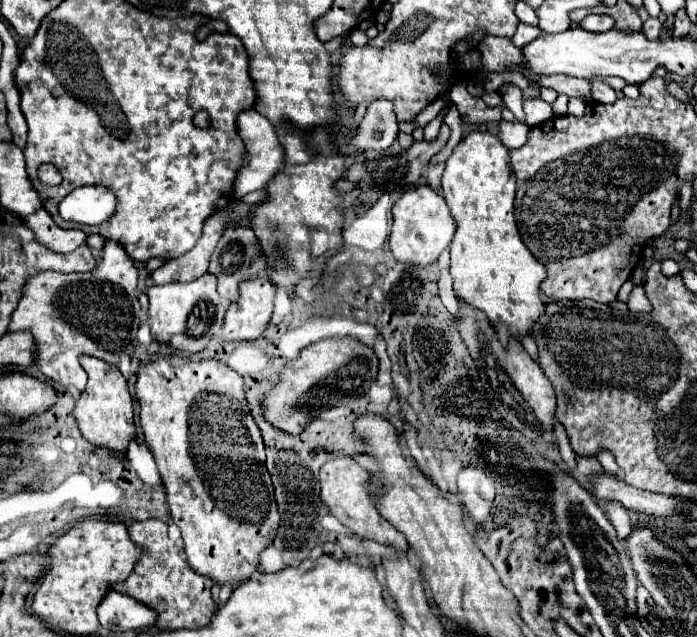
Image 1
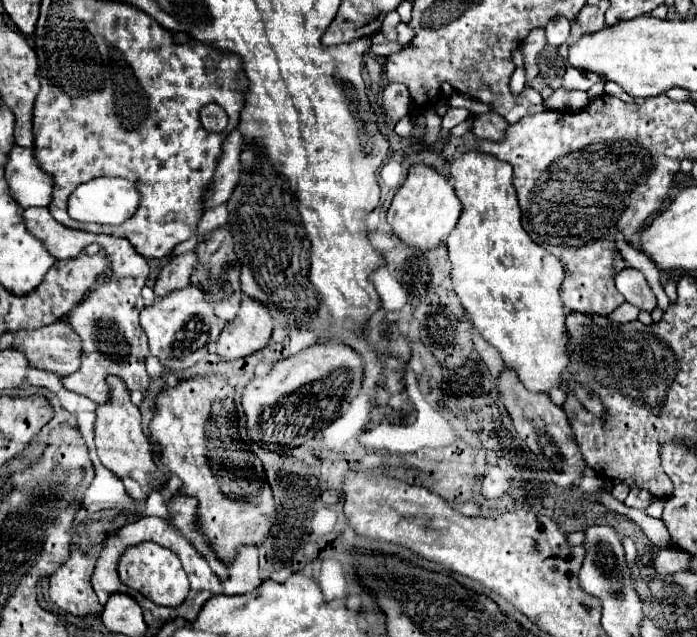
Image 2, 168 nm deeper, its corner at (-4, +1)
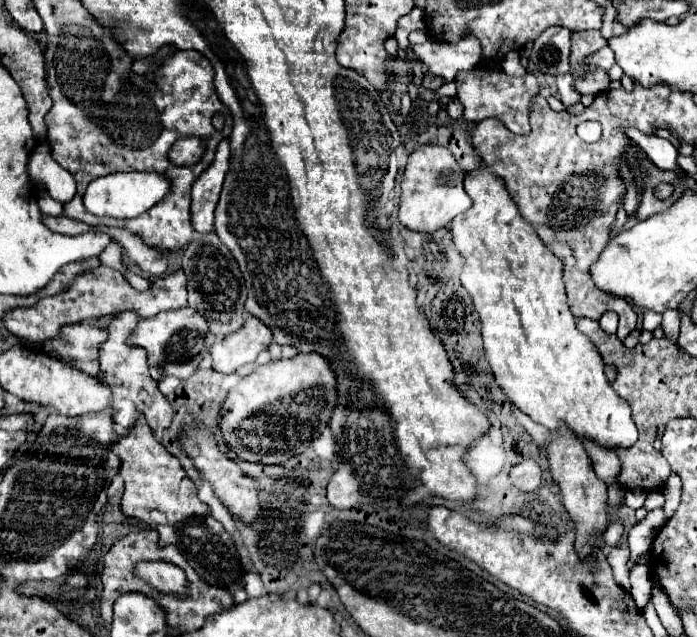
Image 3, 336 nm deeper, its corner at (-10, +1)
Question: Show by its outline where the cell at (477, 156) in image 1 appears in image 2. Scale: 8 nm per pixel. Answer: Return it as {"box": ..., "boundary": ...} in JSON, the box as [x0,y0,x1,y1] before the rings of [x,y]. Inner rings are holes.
{"box":[446,151,606,419],"boundary":[[[470,151],[462,159],[452,161],[452,179],[454,179],[454,191],[462,201],[462,215],[456,223],[456,229],[446,239],[446,247],[452,261],[452,281],[454,291],[460,297],[462,307],[468,311],[476,331],[500,351],[504,363],[508,369],[516,371],[518,379],[528,391],[534,393],[550,393],[552,389],[562,389],[568,385],[568,389],[576,395],[580,405],[594,415],[604,419],[606,409],[600,403],[600,399],[586,391],[574,375],[566,369],[570,363],[568,355],[568,329],[564,325],[566,313],[560,299],[560,285],[564,281],[564,265],[560,259],[544,251],[540,245],[536,245],[530,235],[524,231],[520,223],[520,205],[516,199],[516,191],[512,187],[512,167],[492,155]]]}

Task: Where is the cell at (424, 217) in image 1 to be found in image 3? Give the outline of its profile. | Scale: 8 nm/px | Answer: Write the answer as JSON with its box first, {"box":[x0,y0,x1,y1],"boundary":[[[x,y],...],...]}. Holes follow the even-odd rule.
{"box":[398,145,472,233],"boundary":[[[424,145],[418,147],[406,165],[404,181],[402,181],[402,195],[400,195],[400,209],[398,209],[398,221],[418,233],[434,233],[442,227],[446,227],[456,215],[468,211],[472,207],[472,201],[468,199],[464,191],[464,171],[456,163],[454,155],[438,145]]]}

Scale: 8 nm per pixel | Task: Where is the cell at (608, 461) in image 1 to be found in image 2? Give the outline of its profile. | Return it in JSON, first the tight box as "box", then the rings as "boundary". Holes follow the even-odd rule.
{"box":[624,485,658,510],"boundary":[[[633,485],[624,504],[630,508],[645,510],[656,501],[656,499],[658,498],[648,493],[648,491],[644,491],[644,489],[640,489],[636,487],[636,485]]]}

